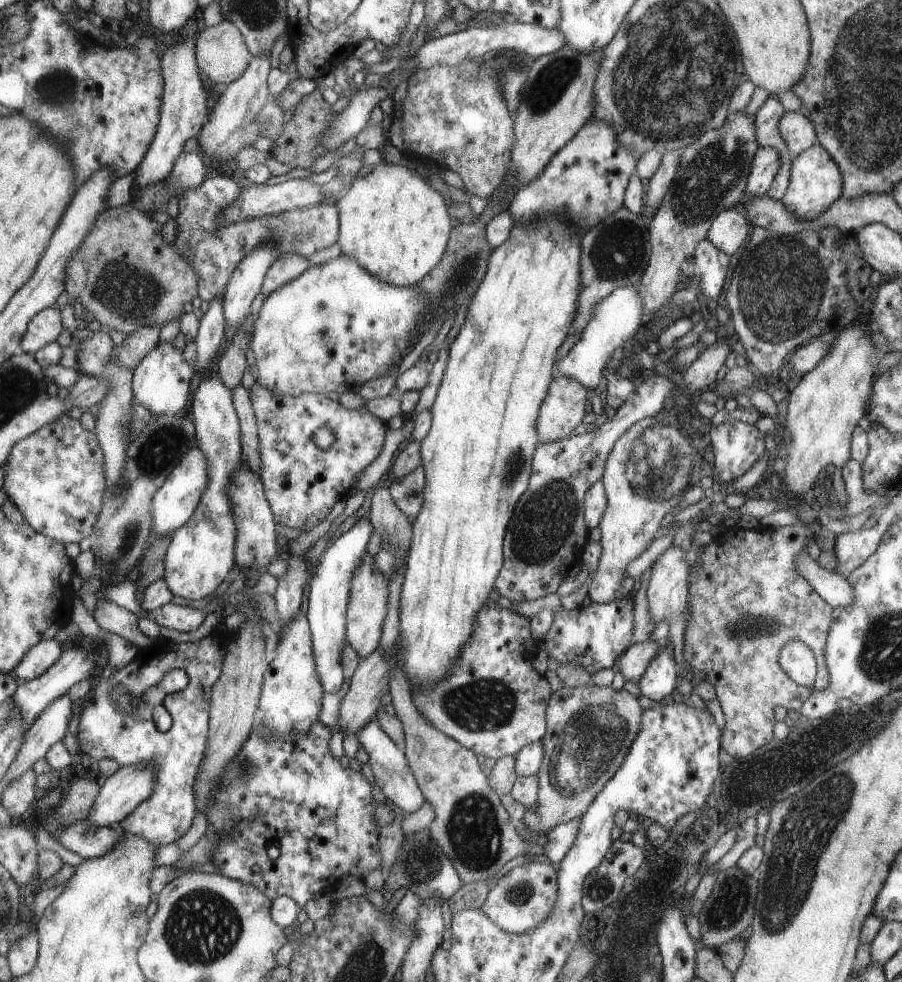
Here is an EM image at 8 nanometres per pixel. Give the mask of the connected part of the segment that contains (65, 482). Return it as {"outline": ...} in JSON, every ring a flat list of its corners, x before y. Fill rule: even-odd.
{"outline":[[63,413,52,423,20,440,12,448,12,454,4,465,4,472,6,479,2,491,21,509,26,520,37,532,65,544,79,544,85,538,93,538,108,486,104,448,95,430,85,430,79,419,73,419]]}

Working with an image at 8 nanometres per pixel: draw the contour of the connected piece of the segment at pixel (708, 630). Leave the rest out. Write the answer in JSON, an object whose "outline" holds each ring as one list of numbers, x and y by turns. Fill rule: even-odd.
{"outline":[[794,524,785,525,775,528,759,528,755,530,741,529,740,527,725,528,723,532,712,537,712,542,701,545,700,554,694,560,694,570,691,572,689,579,689,605,690,617,686,622,683,632,682,656,690,668,697,668,699,672,705,672,705,681,713,685,718,698,721,710,724,714,724,727,721,736,721,748,732,756,732,758,741,758,752,754,757,748,765,746,767,743,774,740,773,728,777,728,777,708,785,708,786,710,793,708,798,711,801,706,808,700,808,696,813,691,821,691,827,688,831,683,831,677,828,672,828,665,824,659,824,648,827,642,828,630,832,622,832,608,821,598,815,589,796,571,796,556,800,555,801,551,805,551,808,546,808,540,813,539,815,534,814,525],[790,640,800,640,805,646,811,649,816,660,816,677,812,688,807,688,803,685,798,685,791,680,783,669,777,664,779,660,779,649,782,644]]}

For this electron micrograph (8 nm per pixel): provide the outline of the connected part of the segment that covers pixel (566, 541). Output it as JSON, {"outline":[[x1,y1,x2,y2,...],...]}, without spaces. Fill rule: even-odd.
{"outline":[[653,373,615,409,612,418,583,434,541,443,536,448,525,496,517,504,504,536,504,566,494,584,495,590,510,602,523,602,547,596,557,590,567,570,583,554,589,529,584,523,584,495,603,475,604,464,616,440,638,420,653,416,667,403,675,385,665,374]]}

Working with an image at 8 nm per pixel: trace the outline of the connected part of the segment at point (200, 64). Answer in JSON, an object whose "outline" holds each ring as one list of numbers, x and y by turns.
{"outline":[[222,18,217,24,209,27,201,26,196,34,197,68,207,82,220,87,233,82,241,76,252,57,245,44,240,29,232,22]]}

